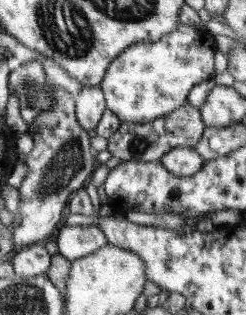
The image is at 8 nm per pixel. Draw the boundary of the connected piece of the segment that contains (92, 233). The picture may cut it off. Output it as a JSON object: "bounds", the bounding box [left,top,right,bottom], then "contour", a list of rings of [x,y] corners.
{"bounds":[55,224,109,262],"contour":[[[92,224],[87,226],[64,225],[55,236],[59,252],[71,262],[86,255],[96,253],[98,249],[109,243],[100,226]]]}

